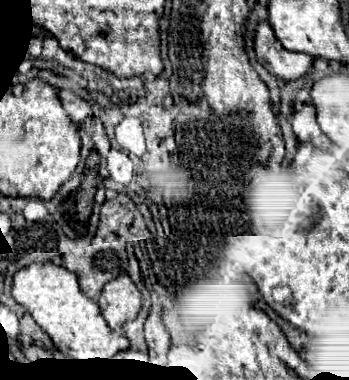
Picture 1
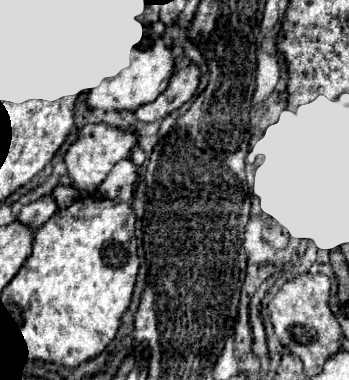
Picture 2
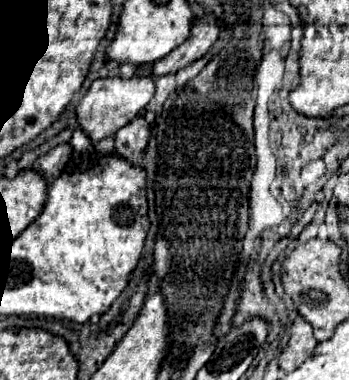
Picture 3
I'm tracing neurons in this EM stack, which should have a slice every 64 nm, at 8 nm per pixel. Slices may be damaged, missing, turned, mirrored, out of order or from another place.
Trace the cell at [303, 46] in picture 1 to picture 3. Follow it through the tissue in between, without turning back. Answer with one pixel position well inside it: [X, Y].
[155, 20]

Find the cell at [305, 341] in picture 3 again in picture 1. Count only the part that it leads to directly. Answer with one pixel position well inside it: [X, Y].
[119, 301]

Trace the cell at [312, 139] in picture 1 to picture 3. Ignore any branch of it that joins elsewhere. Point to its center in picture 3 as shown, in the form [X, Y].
[133, 140]

